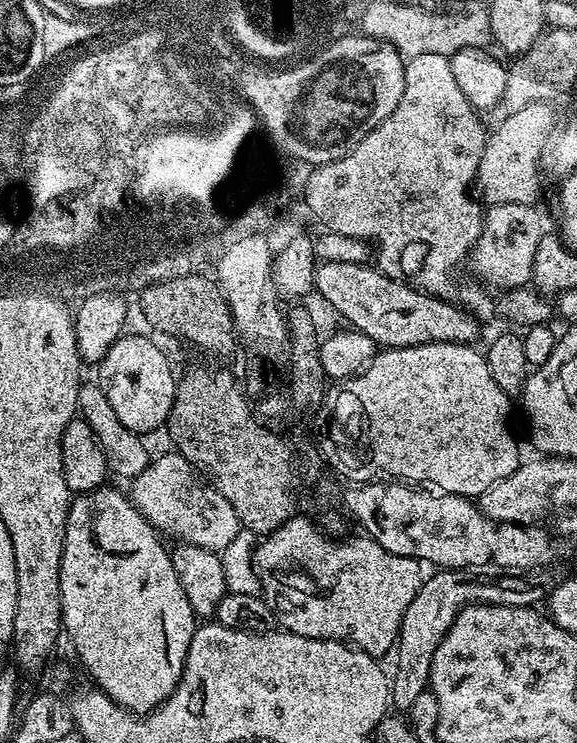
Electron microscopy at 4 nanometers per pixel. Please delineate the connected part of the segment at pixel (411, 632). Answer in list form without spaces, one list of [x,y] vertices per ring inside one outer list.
[[[436,570],[433,571],[433,576],[423,581],[418,590],[418,594],[414,594],[414,602],[410,602],[410,606],[406,606],[406,614],[402,614],[402,622],[400,623],[400,639],[397,640],[394,649],[394,657],[396,656],[396,673],[391,673],[390,676],[390,700],[393,705],[396,704],[400,707],[400,710],[407,710],[411,708],[412,704],[416,699],[418,699],[418,694],[422,694],[429,687],[428,679],[430,678],[430,662],[434,662],[434,650],[438,650],[438,642],[442,642],[442,638],[450,630],[450,626],[454,622],[454,618],[459,614],[462,609],[468,604],[501,604],[502,606],[522,606],[523,608],[531,607],[537,603],[536,599],[539,598],[540,592],[532,584],[527,584],[523,580],[523,575],[520,574],[496,574],[493,580],[471,580],[470,577],[464,576],[468,574],[461,574],[456,570]]]

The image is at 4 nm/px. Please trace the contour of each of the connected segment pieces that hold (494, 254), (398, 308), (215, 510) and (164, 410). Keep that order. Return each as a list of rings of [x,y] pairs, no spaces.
[[[493,204],[485,211],[482,234],[470,253],[470,265],[472,264],[472,272],[476,275],[473,277],[479,283],[493,289],[523,289],[532,284],[538,242],[542,242],[546,235],[544,220],[538,209],[531,204]]]
[[[323,261],[317,263],[315,291],[340,316],[349,320],[355,331],[368,337],[373,345],[385,348],[409,348],[423,344],[472,344],[480,332],[481,321],[473,316],[467,308],[450,300],[440,300],[413,288],[411,284],[396,280],[381,272],[371,263],[355,264],[354,262]]]
[[[175,450],[167,451],[162,453],[157,460],[155,457],[149,463],[148,468],[142,470],[142,474],[138,474],[131,481],[130,499],[132,503],[150,522],[150,526],[165,537],[173,536],[173,541],[197,544],[211,552],[223,552],[224,548],[230,546],[230,542],[234,542],[234,538],[242,530],[238,514],[234,514],[234,506],[230,506],[230,502],[226,502],[226,498],[222,498],[222,494],[218,494],[216,487],[197,472],[182,453]]]
[[[121,335],[100,360],[98,383],[100,389],[106,394],[106,399],[109,400],[114,414],[118,414],[118,418],[122,421],[122,426],[126,426],[126,430],[131,432],[149,434],[148,432],[154,431],[155,428],[163,429],[167,425],[170,406],[176,397],[178,376],[177,373],[172,373],[172,364],[168,361],[167,354],[154,341],[147,340],[144,336],[128,335]]]

